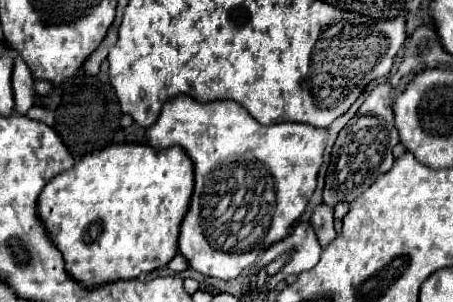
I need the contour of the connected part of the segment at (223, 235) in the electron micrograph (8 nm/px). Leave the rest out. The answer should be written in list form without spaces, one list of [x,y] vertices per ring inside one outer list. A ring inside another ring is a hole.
[[[179,95],[163,105],[157,123],[147,129],[147,137],[151,147],[183,147],[195,163],[195,191],[189,211],[181,223],[179,253],[195,271],[203,275],[233,279],[255,263],[259,253],[253,253],[253,245],[267,247],[281,241],[289,233],[289,227],[305,211],[307,201],[317,187],[317,173],[323,163],[323,151],[329,133],[327,129],[307,123],[275,123],[267,127],[255,121],[235,101],[201,103],[189,95]]]

